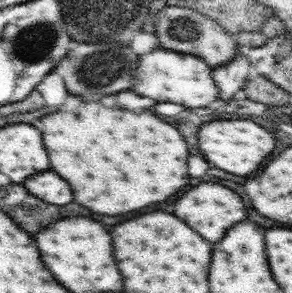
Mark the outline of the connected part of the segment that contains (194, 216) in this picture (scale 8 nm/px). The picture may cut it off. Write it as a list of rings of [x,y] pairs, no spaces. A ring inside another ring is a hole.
[[[202,182],[178,198],[178,202],[174,204],[174,214],[188,222],[188,226],[192,226],[204,240],[220,242],[220,238],[224,238],[230,226],[246,218],[246,206],[234,190],[216,182]]]

